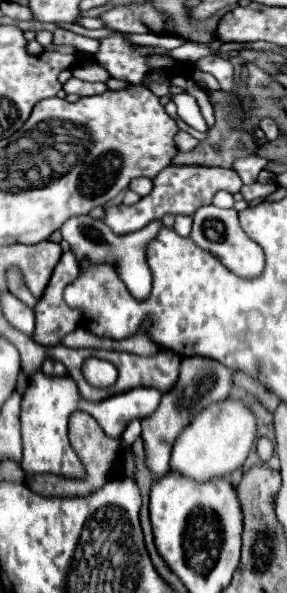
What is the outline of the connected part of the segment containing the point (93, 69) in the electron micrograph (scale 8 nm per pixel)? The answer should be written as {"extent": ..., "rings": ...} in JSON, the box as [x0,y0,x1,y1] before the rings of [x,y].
{"extent":[71,62,109,82],"rings":[[[89,62],[85,66],[73,66],[71,74],[73,74],[73,78],[87,80],[87,82],[107,82],[109,80],[109,76],[103,72],[103,68],[99,68],[99,64],[95,64],[95,62]]]}

